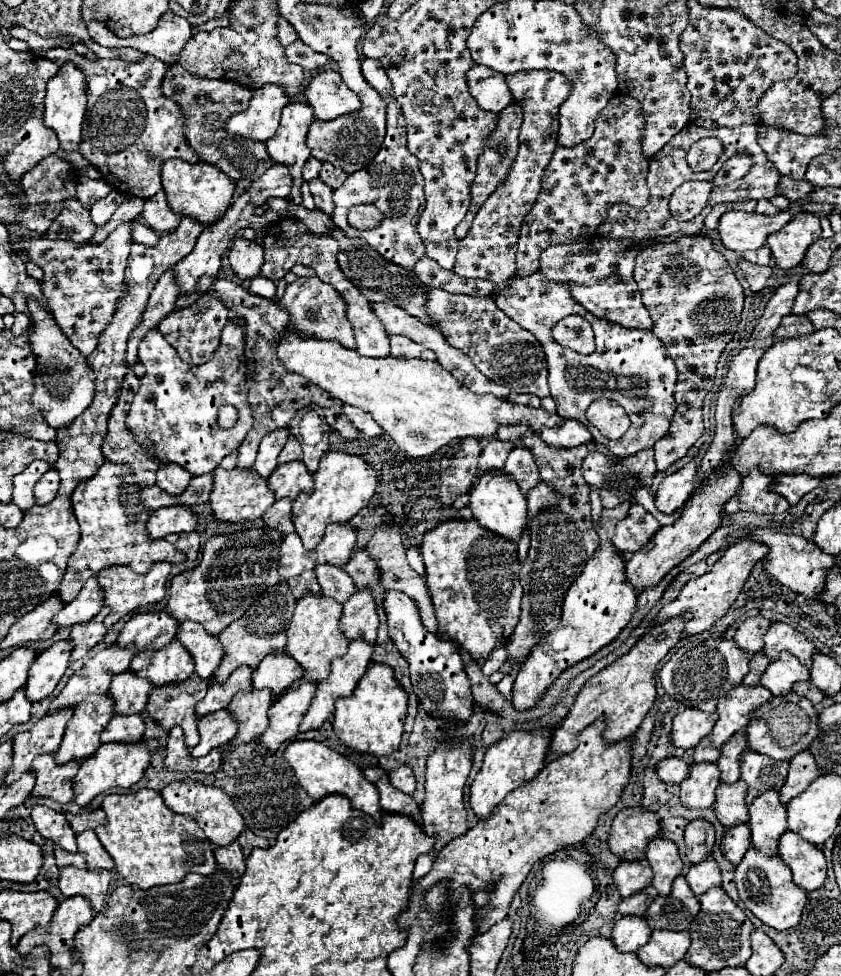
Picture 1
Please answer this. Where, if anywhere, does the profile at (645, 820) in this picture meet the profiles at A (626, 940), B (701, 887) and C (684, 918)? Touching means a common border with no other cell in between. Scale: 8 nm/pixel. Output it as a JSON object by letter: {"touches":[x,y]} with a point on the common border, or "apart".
{"A":"apart","B":"apart","C":"apart"}

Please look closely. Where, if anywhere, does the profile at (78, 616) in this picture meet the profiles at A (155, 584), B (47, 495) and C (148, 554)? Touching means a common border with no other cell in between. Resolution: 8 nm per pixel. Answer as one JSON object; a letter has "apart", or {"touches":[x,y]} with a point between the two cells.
{"A":{"touches":[102,590]},"B":"apart","C":{"touches":[80,588]}}

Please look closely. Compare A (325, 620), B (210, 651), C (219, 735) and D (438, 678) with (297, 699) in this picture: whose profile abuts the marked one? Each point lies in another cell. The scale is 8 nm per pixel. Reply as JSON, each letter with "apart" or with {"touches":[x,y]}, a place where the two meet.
{"A":{"touches":[310,680]},"B":"apart","C":"apart","D":"apart"}

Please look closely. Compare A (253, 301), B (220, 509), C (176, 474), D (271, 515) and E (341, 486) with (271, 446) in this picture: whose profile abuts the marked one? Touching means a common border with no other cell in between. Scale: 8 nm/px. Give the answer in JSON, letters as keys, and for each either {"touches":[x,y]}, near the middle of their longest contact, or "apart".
{"A":{"touches":[261,441]},"B":{"touches":[257,473]},"C":"apart","D":"apart","E":"apart"}

